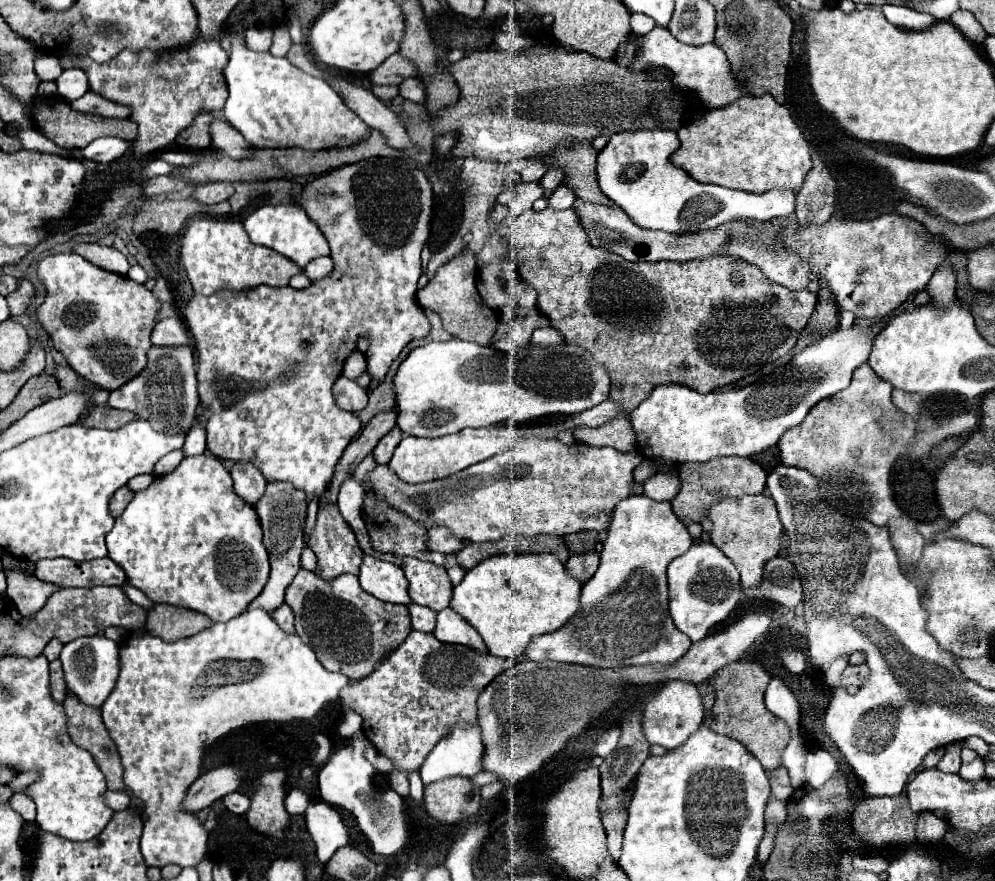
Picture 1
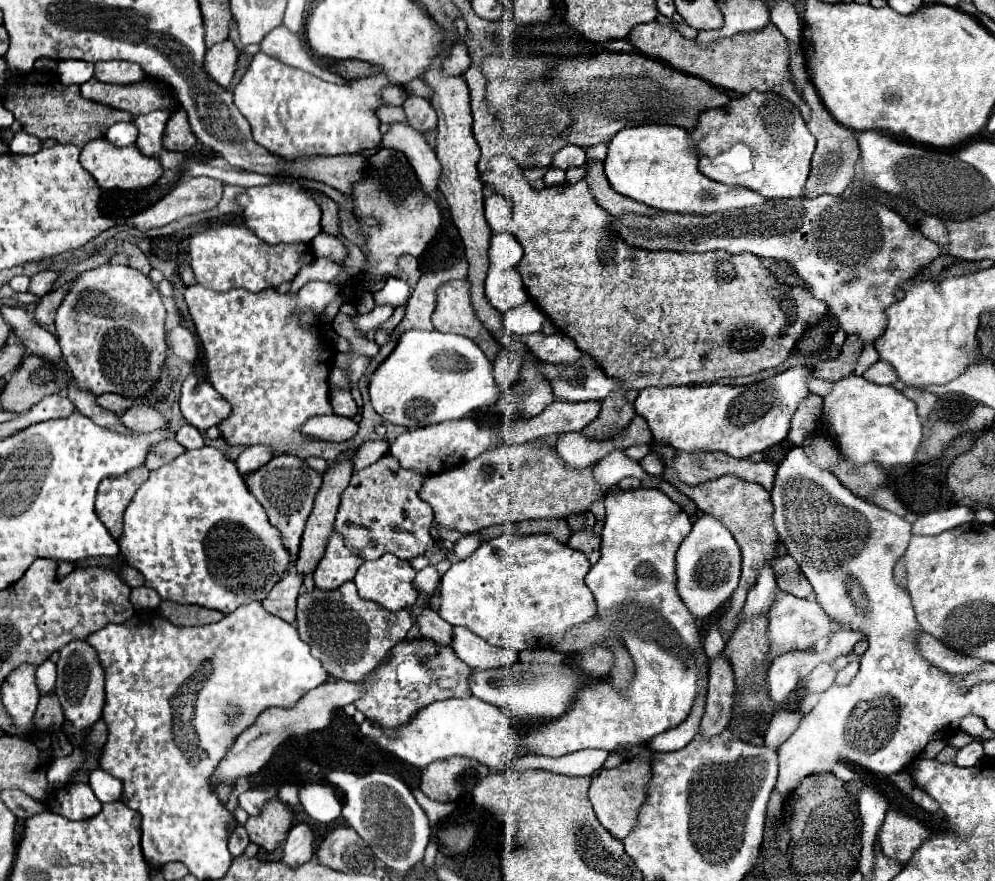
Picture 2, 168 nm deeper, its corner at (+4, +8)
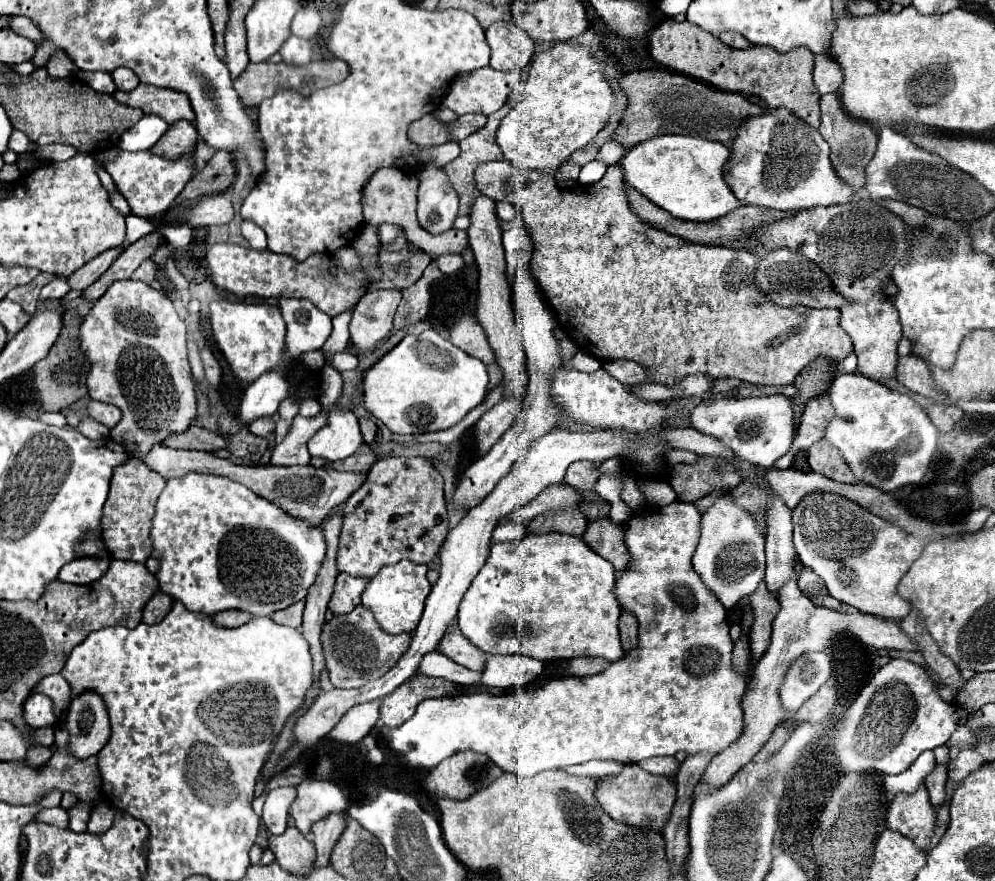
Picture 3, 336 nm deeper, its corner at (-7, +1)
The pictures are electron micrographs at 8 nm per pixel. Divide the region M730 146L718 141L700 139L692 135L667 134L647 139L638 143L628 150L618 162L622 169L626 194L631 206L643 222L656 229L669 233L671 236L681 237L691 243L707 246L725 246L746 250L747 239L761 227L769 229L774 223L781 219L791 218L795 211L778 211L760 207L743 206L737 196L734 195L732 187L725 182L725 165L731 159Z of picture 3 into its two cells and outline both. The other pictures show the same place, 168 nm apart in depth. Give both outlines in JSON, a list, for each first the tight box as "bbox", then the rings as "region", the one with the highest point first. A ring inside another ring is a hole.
[{"bbox":[618,134,743,221],"region":[[[667,134],[638,143],[620,159],[618,166],[622,169],[626,186],[633,187],[670,215],[677,216],[678,219],[707,221],[727,215],[737,207],[743,206],[743,202],[739,202],[723,176],[723,169],[732,157],[731,150],[730,146],[718,141],[700,139],[692,135]]]},{"bbox":[626,186,795,250],"region":[[[626,186],[626,194],[631,206],[631,210],[635,212],[643,222],[647,223],[656,229],[660,229],[669,233],[671,236],[681,237],[691,243],[707,246],[725,246],[728,248],[736,248],[736,250],[746,250],[747,239],[761,227],[765,230],[769,229],[774,223],[781,219],[791,218],[795,215],[795,211],[778,211],[760,207],[740,206],[731,213],[716,217],[713,220],[707,221],[692,221],[678,219],[677,216],[670,215],[662,207],[655,205],[650,199],[644,197],[643,194],[636,191],[631,186]]]}]

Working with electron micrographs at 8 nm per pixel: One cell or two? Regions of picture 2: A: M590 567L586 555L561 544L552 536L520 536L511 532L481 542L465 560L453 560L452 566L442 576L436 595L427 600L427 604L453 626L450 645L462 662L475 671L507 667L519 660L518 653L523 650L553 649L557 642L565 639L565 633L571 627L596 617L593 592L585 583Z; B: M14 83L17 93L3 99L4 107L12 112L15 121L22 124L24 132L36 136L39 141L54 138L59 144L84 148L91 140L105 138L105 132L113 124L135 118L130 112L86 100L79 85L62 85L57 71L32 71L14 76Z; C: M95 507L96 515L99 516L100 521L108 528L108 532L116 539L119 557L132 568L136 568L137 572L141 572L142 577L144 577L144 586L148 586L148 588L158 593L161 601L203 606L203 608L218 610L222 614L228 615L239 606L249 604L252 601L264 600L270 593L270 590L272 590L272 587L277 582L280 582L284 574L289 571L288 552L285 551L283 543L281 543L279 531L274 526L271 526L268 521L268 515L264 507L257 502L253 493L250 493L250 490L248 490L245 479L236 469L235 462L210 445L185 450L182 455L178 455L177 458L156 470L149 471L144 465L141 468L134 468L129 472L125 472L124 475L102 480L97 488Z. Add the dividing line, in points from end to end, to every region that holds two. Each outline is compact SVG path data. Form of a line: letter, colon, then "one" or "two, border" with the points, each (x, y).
A: two, border (453, 626), (464, 625), (492, 645), (507, 647), (517, 653)
B: one
C: two, border (149, 471), (147, 477), (135, 490), (123, 511), (122, 525), (116, 539)

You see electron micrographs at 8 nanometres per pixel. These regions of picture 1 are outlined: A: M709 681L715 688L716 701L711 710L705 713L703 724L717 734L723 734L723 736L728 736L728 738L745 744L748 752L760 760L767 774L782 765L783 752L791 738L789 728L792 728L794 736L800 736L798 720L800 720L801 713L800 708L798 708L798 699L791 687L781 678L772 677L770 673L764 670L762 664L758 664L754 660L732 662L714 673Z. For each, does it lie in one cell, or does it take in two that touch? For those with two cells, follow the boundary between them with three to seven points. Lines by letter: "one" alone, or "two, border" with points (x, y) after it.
A: two, border (772, 677), (764, 692), (765, 706), (789, 727)

